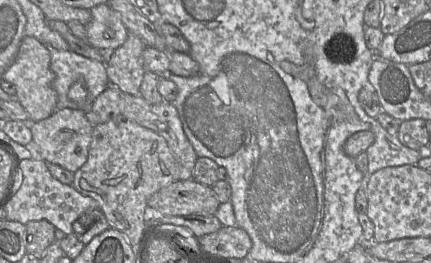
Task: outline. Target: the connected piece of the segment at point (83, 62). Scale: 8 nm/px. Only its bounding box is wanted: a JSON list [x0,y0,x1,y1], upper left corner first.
[44,45,108,109]

